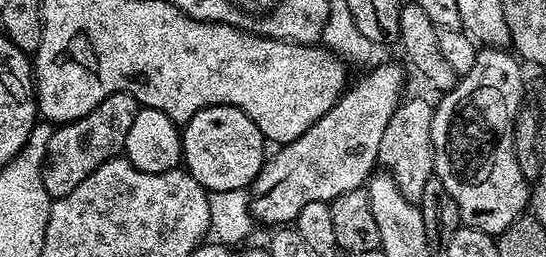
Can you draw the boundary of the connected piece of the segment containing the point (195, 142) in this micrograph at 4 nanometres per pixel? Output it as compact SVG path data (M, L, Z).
M228 103L202 107L187 123L182 124L185 169L207 192L250 188L263 167L265 140L261 129L241 109Z

